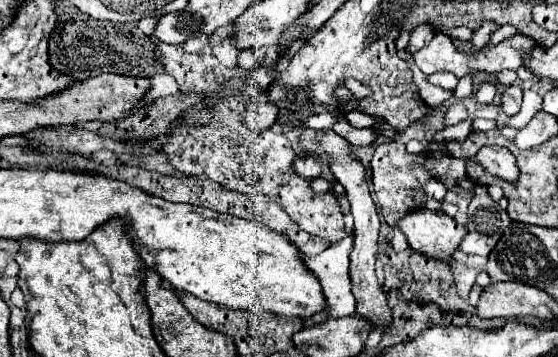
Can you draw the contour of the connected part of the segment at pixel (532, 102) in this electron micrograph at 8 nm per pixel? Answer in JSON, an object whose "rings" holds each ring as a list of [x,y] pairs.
{"rings":[[[525,90],[525,96],[523,96],[523,106],[519,110],[519,114],[511,116],[509,118],[509,126],[515,126],[515,128],[523,128],[539,110],[541,110],[541,96],[533,90]]]}

